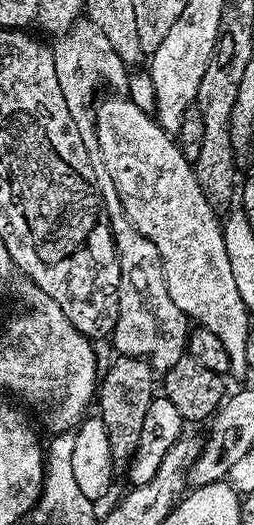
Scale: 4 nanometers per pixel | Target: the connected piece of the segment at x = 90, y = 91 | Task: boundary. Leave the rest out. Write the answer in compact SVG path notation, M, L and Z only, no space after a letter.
M90 19L74 21L71 28L56 41L59 42L54 42L53 52L57 83L61 83L61 95L65 95L73 123L77 123L77 131L81 131L81 143L85 143L85 151L89 151L89 163L93 163L97 183L103 190L103 202L111 217L115 251L119 254L119 314L113 334L114 352L125 357L144 357L156 371L172 369L187 353L189 318L183 314L181 307L177 307L177 303L173 303L173 299L169 299L163 260L157 247L149 238L141 235L137 227L133 227L125 215L125 207L121 207L113 175L109 175L109 167L105 167L105 159L101 155L101 143L97 139L95 126L95 92L99 84L104 81L111 91L126 90L129 66L123 62L121 55L117 55L117 51L113 51L113 43L105 39L105 31L101 31L101 27Z

